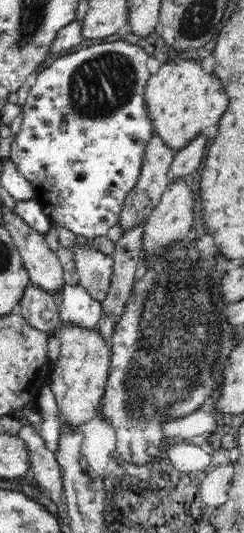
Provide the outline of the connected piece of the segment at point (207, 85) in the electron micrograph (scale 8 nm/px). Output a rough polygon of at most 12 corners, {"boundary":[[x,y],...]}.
{"boundary":[[185,59],[144,88],[153,133],[178,152],[217,124],[228,95]]}

